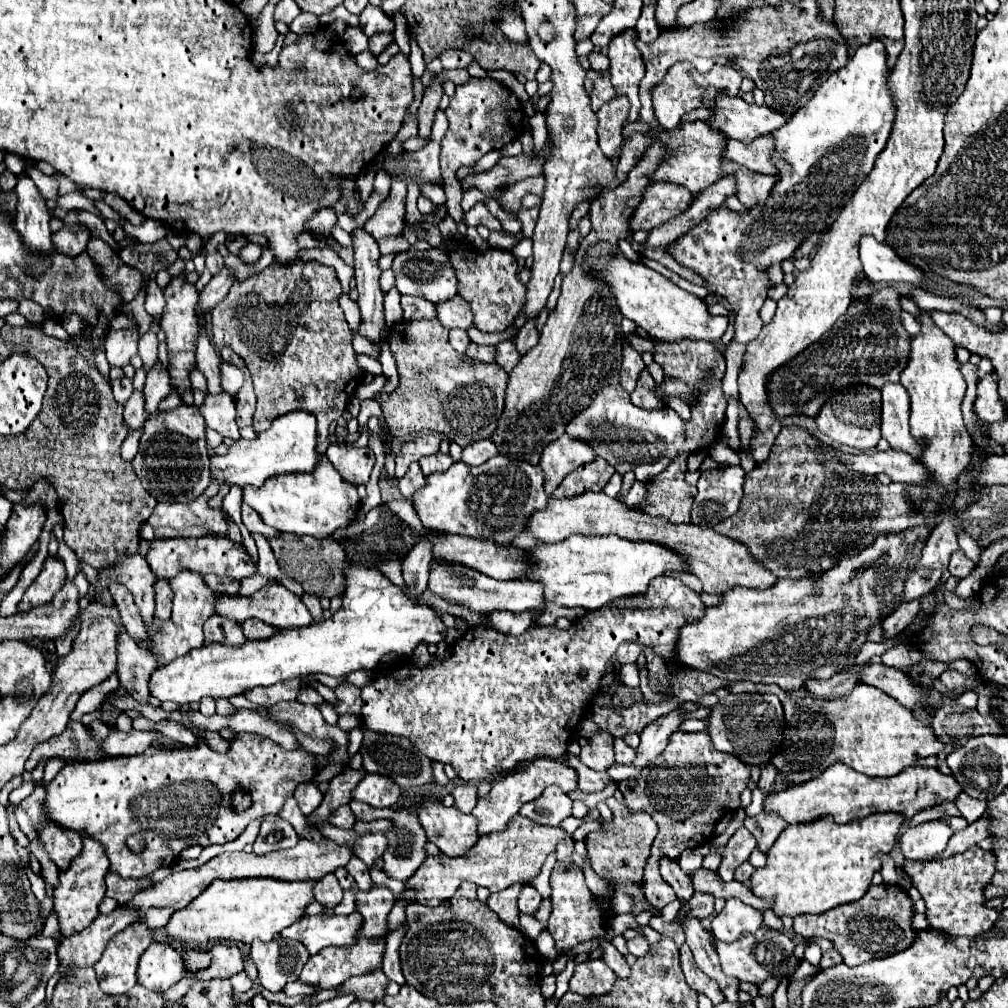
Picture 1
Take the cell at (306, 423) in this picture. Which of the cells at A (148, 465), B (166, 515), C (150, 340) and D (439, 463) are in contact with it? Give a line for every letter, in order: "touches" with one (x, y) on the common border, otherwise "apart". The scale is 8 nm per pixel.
A: touches (209, 468)
B: touches (216, 480)
C: apart
D: apart

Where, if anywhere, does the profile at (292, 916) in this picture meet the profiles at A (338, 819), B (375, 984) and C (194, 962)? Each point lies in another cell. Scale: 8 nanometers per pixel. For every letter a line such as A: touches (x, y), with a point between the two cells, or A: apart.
A: apart
B: apart
C: touches (194, 948)

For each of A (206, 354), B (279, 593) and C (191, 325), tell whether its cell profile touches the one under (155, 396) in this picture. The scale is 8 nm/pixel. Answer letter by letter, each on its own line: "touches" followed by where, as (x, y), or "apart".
A: apart
B: apart
C: touches (170, 378)

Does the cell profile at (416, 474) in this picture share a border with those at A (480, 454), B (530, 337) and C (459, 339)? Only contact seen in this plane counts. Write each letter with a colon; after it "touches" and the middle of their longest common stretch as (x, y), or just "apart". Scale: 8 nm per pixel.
A: apart
B: apart
C: apart

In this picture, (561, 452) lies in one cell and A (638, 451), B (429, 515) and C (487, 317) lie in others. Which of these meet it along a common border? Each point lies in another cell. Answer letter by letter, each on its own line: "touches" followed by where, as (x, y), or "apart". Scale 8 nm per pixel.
A: touches (583, 439)
B: touches (543, 480)
C: apart

